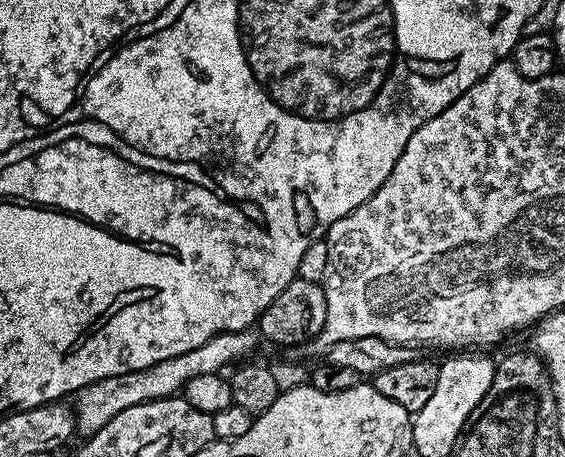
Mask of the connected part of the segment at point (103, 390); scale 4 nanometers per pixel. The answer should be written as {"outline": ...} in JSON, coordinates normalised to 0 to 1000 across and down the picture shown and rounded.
{"outline":[[[448,722],[398,724],[361,746],[354,764],[333,764],[333,772],[319,772],[319,781],[297,781],[297,790],[283,790],[262,807],[241,807],[234,816],[184,825],[163,842],[143,847],[127,873],[136,950],[145,956],[168,952],[177,939],[184,939],[184,930],[191,930],[191,921],[198,921],[198,912],[205,912],[205,904],[219,904],[219,895],[234,895],[234,886],[313,867],[327,849],[329,838],[340,834],[340,825],[361,816],[388,818],[416,790],[430,788],[435,781],[432,777],[439,775],[455,751],[460,751],[460,742]]]}

